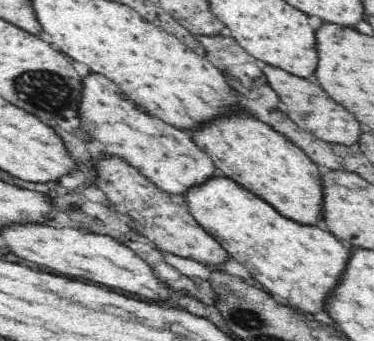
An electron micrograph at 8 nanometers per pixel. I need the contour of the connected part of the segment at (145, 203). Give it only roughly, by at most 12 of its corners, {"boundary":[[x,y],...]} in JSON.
{"boundary":[[118,157],[96,187],[147,243],[217,271],[231,254],[184,197]]}

